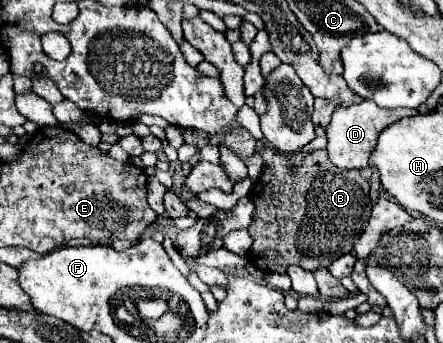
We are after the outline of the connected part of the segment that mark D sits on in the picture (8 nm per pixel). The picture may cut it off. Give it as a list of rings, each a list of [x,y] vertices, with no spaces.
[[[365,100],[361,104],[349,108],[335,108],[329,126],[325,128],[327,134],[327,156],[339,170],[363,170],[369,166],[369,156],[377,146],[377,136],[389,126],[401,120],[403,116],[415,116],[415,110],[409,108],[393,108],[385,110],[376,105],[373,100]]]

